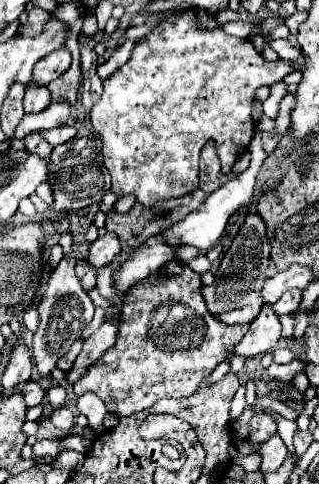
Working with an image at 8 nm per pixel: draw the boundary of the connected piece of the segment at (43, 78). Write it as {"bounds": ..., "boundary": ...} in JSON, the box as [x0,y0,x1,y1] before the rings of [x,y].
{"bounds":[32,47,72,85],"boundary":[[[66,47],[42,57],[36,65],[34,65],[34,73],[32,73],[32,81],[38,85],[48,85],[50,81],[54,81],[56,77],[60,77],[64,71],[68,71],[72,63],[72,55]]]}

